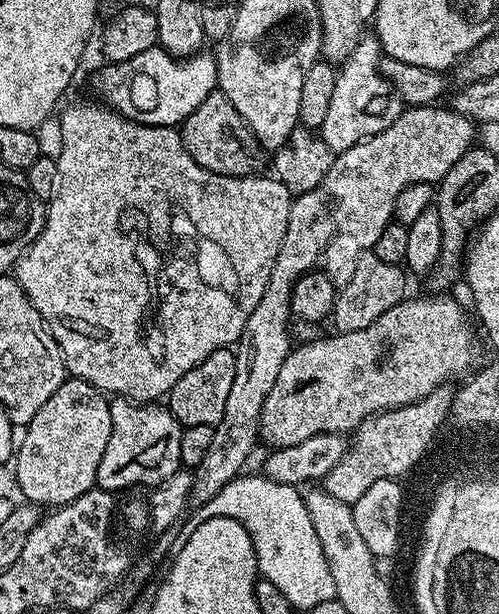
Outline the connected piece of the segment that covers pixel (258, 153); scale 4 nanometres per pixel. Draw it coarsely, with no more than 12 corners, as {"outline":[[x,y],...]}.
{"outline":[[213,91],[178,132],[190,159],[254,177],[266,151],[226,95]]}

